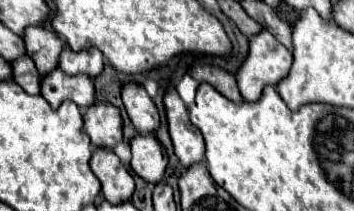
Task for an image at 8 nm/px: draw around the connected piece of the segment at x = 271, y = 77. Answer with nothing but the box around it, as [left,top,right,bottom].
[236,29,292,103]

